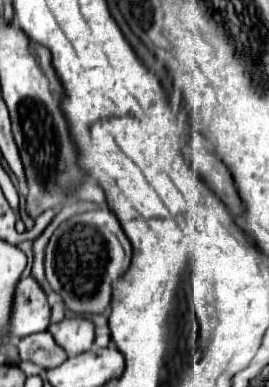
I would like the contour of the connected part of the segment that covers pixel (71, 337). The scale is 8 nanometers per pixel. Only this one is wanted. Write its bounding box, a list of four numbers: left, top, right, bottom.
[48,317,94,355]

